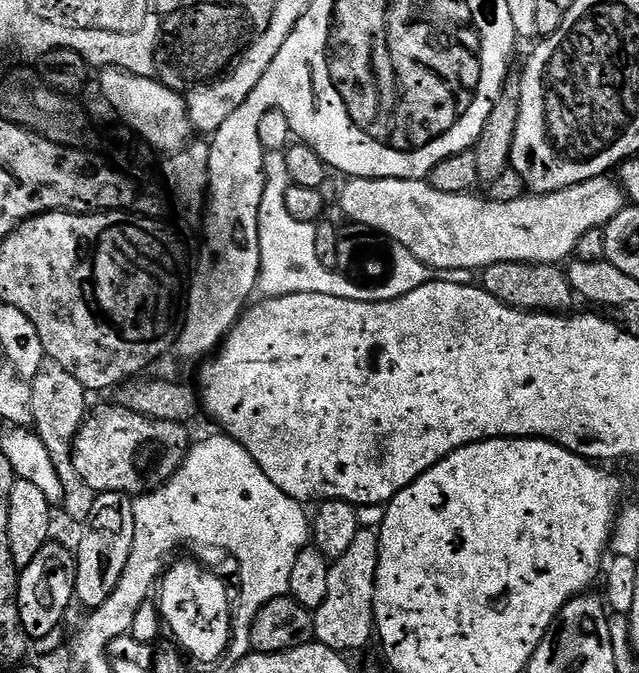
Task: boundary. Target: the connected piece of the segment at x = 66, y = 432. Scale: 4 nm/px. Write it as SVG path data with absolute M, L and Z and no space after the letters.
M47 358L30 383L33 392L34 431L49 451L50 461L54 462L59 481L62 482L65 494L62 512L65 512L74 523L80 524L79 526L87 525L88 519L92 517L98 493L90 486L86 486L86 482L82 482L82 474L78 474L78 466L74 466L72 447L90 408L89 393L82 386L82 382L74 378L74 374L68 373L62 366L58 366L58 362Z

